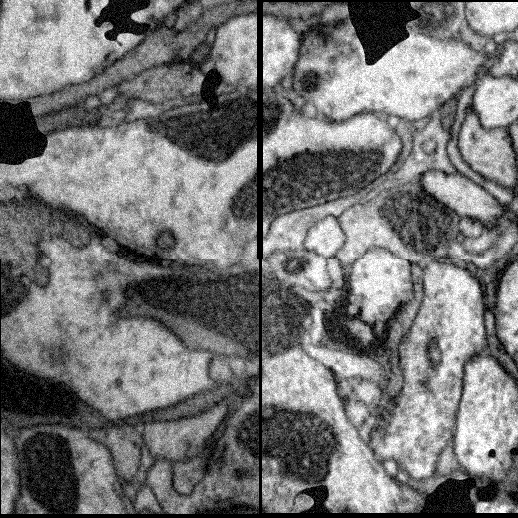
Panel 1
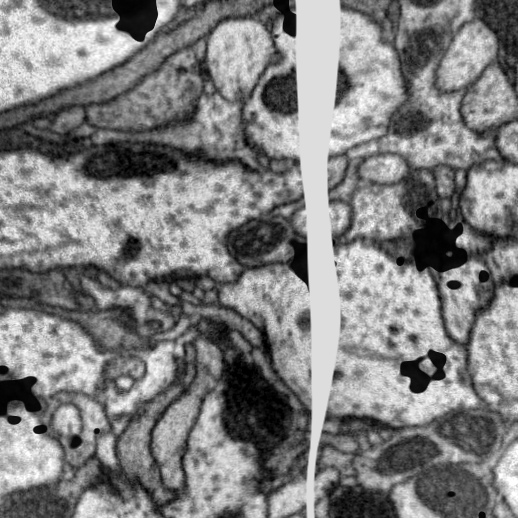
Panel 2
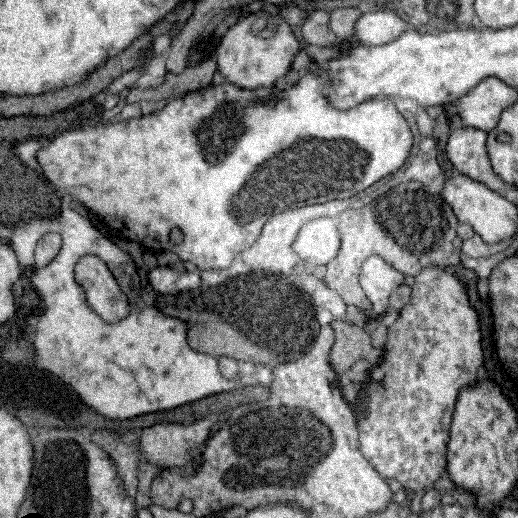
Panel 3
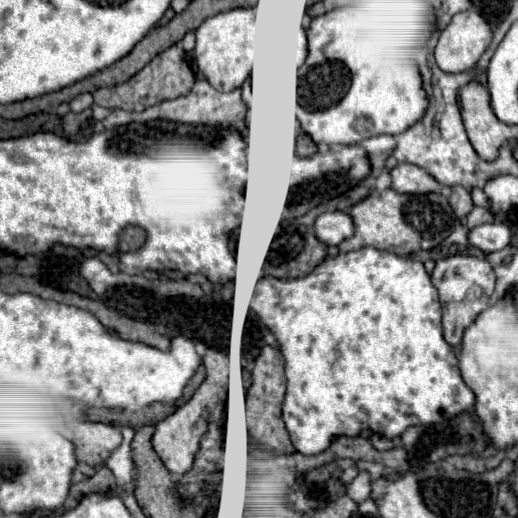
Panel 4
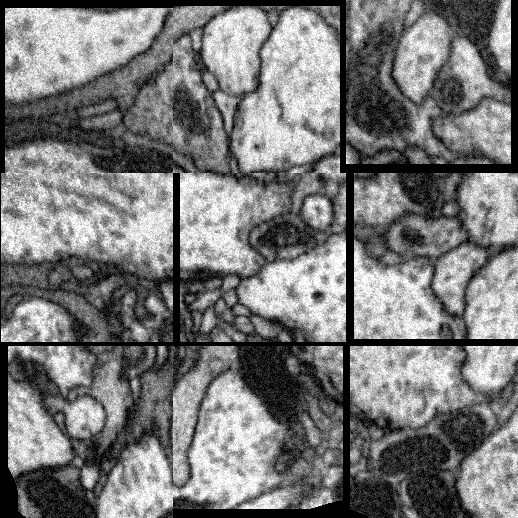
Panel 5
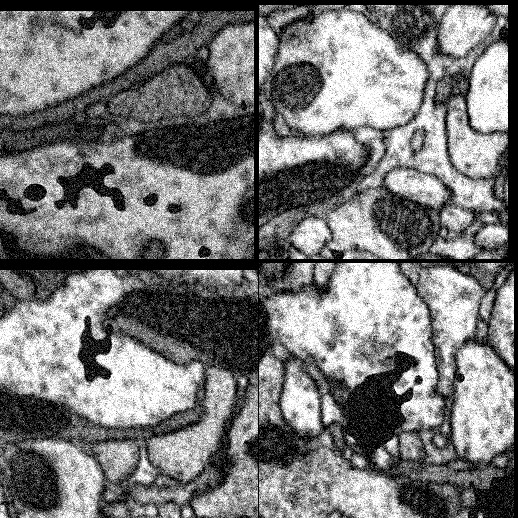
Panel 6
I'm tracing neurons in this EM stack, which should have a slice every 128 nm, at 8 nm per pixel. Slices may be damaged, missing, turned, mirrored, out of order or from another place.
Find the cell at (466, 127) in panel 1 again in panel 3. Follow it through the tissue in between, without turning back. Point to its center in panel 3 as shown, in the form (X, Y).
(467, 149)

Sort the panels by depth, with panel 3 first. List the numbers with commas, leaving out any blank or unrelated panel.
3, 1, 6, 4, 2, 5

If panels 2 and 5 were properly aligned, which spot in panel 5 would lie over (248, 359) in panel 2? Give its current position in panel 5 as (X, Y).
(262, 353)

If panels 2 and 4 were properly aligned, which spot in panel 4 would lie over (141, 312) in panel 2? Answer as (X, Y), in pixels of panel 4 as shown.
(140, 307)

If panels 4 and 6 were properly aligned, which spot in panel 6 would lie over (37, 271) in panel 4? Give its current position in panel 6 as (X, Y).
(47, 283)

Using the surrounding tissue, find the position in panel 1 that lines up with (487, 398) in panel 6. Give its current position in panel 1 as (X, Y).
(493, 389)

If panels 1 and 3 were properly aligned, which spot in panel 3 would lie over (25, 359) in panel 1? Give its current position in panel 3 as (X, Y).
(25, 363)

